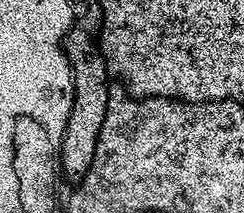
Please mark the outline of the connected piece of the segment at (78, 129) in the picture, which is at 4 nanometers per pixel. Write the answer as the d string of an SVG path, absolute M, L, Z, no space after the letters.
M98 44L66 46L67 61L71 65L73 79L73 103L67 112L67 122L63 137L57 142L57 161L61 173L67 177L82 179L93 163L93 155L97 151L97 139L101 135L101 123L105 123L107 114L107 86L109 74L107 65L103 62Z

